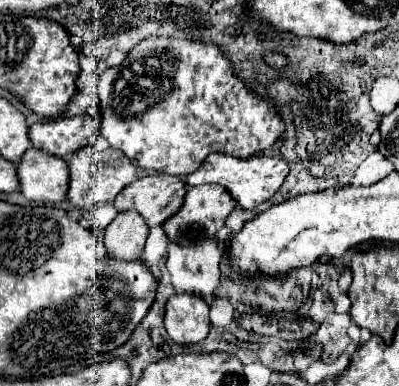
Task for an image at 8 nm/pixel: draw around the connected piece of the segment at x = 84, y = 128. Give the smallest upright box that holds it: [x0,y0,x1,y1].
[30,116,98,158]

